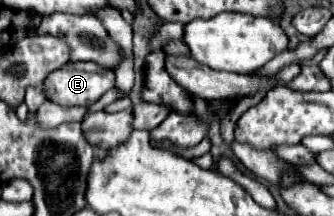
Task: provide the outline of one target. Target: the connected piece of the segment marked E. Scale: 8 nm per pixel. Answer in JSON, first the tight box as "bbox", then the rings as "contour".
{"bbox":[42,61,114,107],"contour":[[[70,61],[52,71],[42,89],[58,105],[90,107],[114,85],[114,69],[104,69],[92,61]]]}

